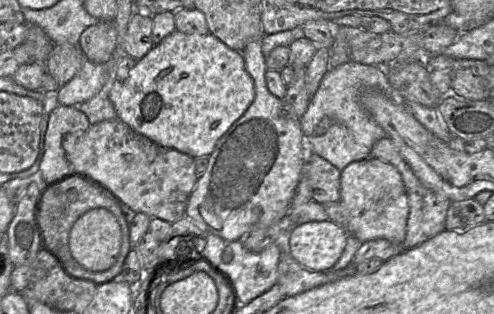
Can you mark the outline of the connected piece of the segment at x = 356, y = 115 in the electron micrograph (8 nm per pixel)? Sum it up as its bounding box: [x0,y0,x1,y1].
[301,61,403,171]

